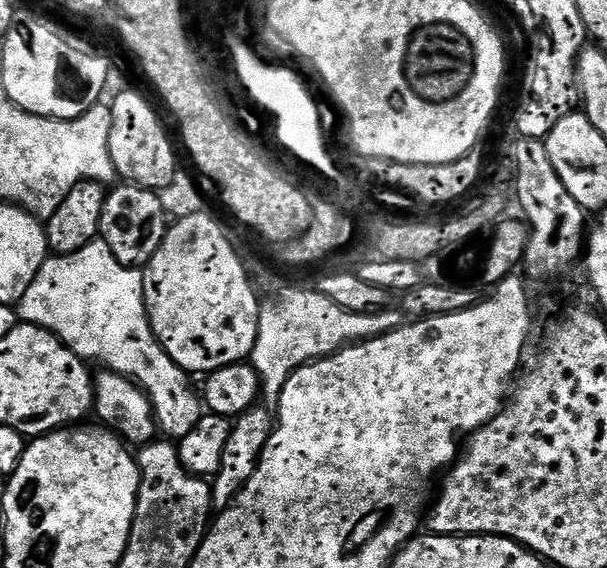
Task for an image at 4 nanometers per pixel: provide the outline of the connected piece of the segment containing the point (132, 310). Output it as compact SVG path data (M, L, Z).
M97 238L91 240L86 246L82 246L82 250L73 252L70 256L49 255L44 264L40 267L40 273L34 278L34 282L30 282L30 290L26 290L26 294L21 298L18 305L18 316L23 323L37 324L38 327L44 328L47 332L54 333L65 346L80 357L85 362L93 362L97 360L109 372L117 372L123 376L127 376L130 380L135 380L144 392L148 395L148 400L152 403L152 409L156 414L156 425L159 431L165 437L171 438L173 441L179 442L186 434L190 434L194 430L194 426L198 426L198 422L206 414L206 405L202 399L201 393L192 389L189 373L182 371L179 366L170 358L170 354L166 354L166 350L158 342L158 338L154 334L154 330L148 321L148 311L144 305L144 273L138 268L127 268L122 266L122 262L118 262L118 258L114 258L114 254L110 254L110 246L106 246L103 240Z

